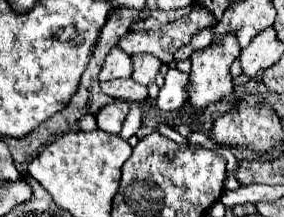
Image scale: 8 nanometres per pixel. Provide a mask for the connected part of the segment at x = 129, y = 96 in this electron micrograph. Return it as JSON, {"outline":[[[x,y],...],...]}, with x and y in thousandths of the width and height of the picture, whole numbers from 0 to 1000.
{"outline":[[[444,359],[444,369],[387,369],[352,387],[359,424],[437,470],[500,470],[521,452],[521,406]]]}

